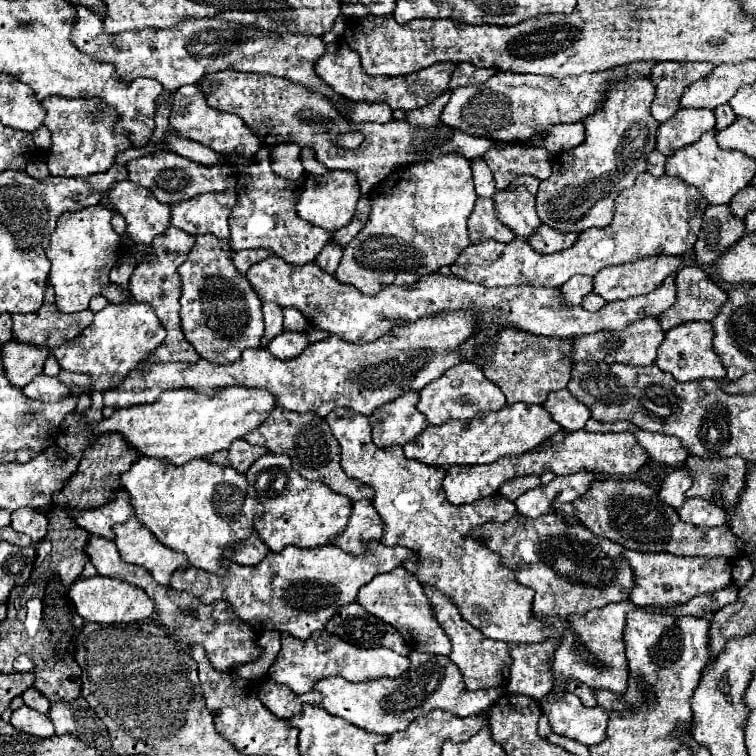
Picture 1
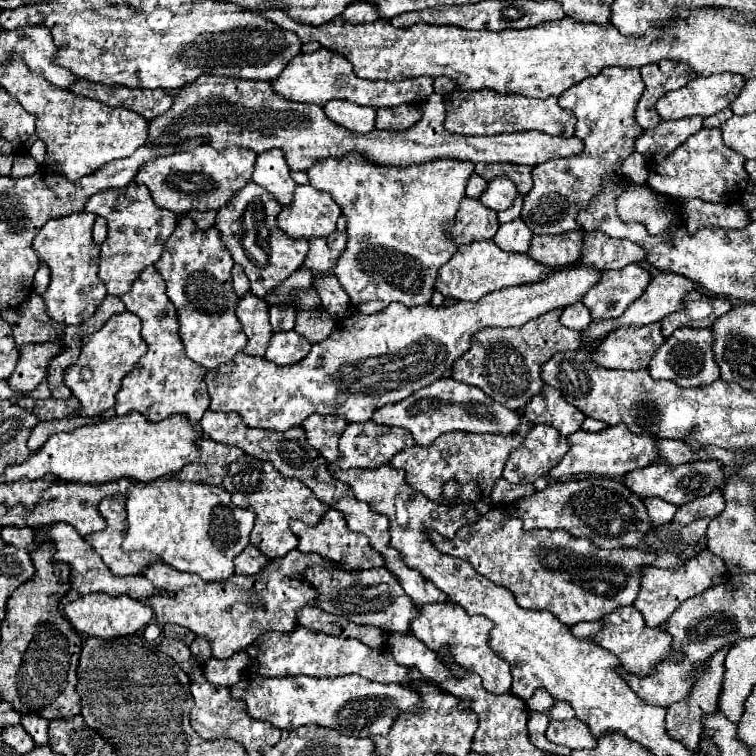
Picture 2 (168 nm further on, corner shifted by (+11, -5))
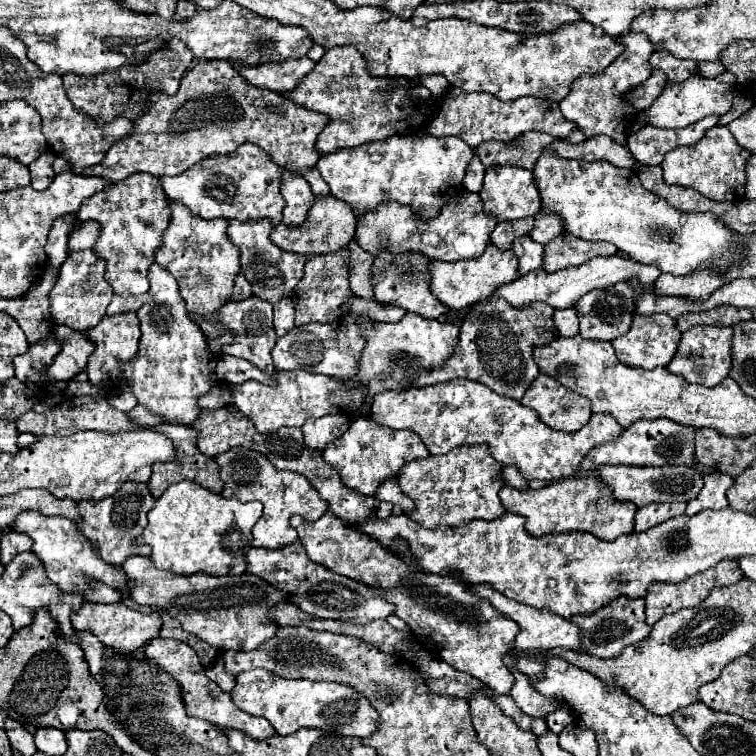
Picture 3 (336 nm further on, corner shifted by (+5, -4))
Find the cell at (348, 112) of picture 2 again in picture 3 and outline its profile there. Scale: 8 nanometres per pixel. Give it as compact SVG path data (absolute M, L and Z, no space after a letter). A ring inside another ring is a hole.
M353 46L329 48L315 64L315 70L303 78L299 90L281 94L283 98L303 106L307 110L329 116L327 126L317 140L319 154L331 154L331 150L353 148L365 142L377 142L395 134L419 134L441 112L443 96L429 96L427 100L415 100L409 96L411 80L407 78L379 78L367 70L365 58Z

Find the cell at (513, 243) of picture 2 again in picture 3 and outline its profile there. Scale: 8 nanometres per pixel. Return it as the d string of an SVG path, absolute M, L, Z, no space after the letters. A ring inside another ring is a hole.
M529 236L517 238L513 244L513 252L519 260L519 274L527 274L543 266L543 244L531 240Z

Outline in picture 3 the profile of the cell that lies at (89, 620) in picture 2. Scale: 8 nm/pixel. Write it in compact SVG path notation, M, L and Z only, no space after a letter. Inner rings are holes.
M83 604L79 612L71 616L71 624L79 632L91 632L105 646L115 648L117 652L135 652L145 646L149 640L157 638L161 630L161 616L157 612L141 614L137 610L127 608L125 604Z

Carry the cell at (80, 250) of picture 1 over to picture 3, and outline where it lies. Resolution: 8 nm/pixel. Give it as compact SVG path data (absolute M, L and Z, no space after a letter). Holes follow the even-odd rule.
M93 250L73 252L63 262L57 284L51 290L51 316L57 324L65 324L85 332L87 328L99 324L99 320L105 316L111 298L113 288L105 280L105 262Z

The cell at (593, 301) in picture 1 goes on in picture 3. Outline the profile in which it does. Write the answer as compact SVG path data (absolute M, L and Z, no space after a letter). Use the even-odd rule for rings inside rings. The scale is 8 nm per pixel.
M575 308L555 310L553 322L555 322L559 336L577 336L579 334L579 318L577 318Z

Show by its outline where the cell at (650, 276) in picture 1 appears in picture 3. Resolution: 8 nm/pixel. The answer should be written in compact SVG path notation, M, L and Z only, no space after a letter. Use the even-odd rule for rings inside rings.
M619 282L605 290L591 290L575 302L575 310L579 314L579 336L587 340L605 340L611 342L617 336L627 334L633 322L633 308L635 308L635 294L629 282Z

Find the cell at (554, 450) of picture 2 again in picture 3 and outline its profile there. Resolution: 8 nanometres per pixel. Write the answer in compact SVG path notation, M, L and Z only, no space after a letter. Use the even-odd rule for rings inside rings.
M451 380L425 388L379 392L373 398L371 418L393 430L407 428L417 432L431 454L447 454L463 444L485 444L499 464L515 464L527 480L539 478L545 482L575 476L591 448L607 444L623 432L609 414L593 414L589 424L579 432L555 432L543 424L533 410L473 380Z

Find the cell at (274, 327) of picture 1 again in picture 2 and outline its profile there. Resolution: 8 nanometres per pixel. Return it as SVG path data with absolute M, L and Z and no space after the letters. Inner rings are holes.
M245 295L237 305L237 317L247 335L247 345L243 353L253 357L263 357L269 345L269 339L273 335L267 303L257 299L255 295Z

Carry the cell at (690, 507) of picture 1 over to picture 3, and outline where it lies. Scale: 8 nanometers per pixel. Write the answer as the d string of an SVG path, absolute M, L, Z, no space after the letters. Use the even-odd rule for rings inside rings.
M709 472L703 476L703 488L697 494L695 500L687 504L685 514L695 516L701 510L723 510L727 508L727 498L725 492L733 484L733 478L729 474L719 474L719 472Z

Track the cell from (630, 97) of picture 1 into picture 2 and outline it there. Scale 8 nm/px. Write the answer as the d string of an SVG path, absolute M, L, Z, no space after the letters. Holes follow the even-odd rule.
M605 67L599 75L589 77L585 81L577 83L575 87L569 87L565 93L561 93L559 105L567 107L575 113L577 125L575 125L574 135L583 139L585 147L575 157L553 159L553 161L533 167L533 189L525 195L521 219L527 223L527 227L535 235L557 235L557 233L565 233L565 231L579 231L581 227L577 227L577 215L579 215L581 207L587 207L591 203L593 195L599 195L599 191L603 189L603 181L607 179L611 183L617 183L619 187L627 181L621 175L621 163L635 151L635 141L643 133L643 129L635 121L635 105L641 99L643 89L645 89L645 85L643 85L639 69Z

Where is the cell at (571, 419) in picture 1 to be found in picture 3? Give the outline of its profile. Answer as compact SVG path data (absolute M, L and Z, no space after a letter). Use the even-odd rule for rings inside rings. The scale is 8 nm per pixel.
M541 372L541 374L535 378L535 382L529 386L529 390L527 390L527 394L523 396L521 404L527 406L527 408L531 408L531 410L535 410L535 412L539 414L539 418L541 418L549 428L561 430L561 432L577 432L577 430L581 430L581 428L589 422L589 418L591 418L591 402L589 402L589 398L583 398L581 394L575 394L573 390L565 390L565 386L563 386L559 380L555 380L555 378L549 376L549 374L543 374L543 372Z

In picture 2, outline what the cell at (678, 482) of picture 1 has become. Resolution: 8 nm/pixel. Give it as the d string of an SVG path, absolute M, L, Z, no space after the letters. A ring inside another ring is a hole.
M649 497L649 499L643 499L647 511L649 511L649 517L651 517L651 523L655 527L659 525L665 525L665 523L671 523L677 507L675 505L667 505L667 501L659 499L659 497Z

